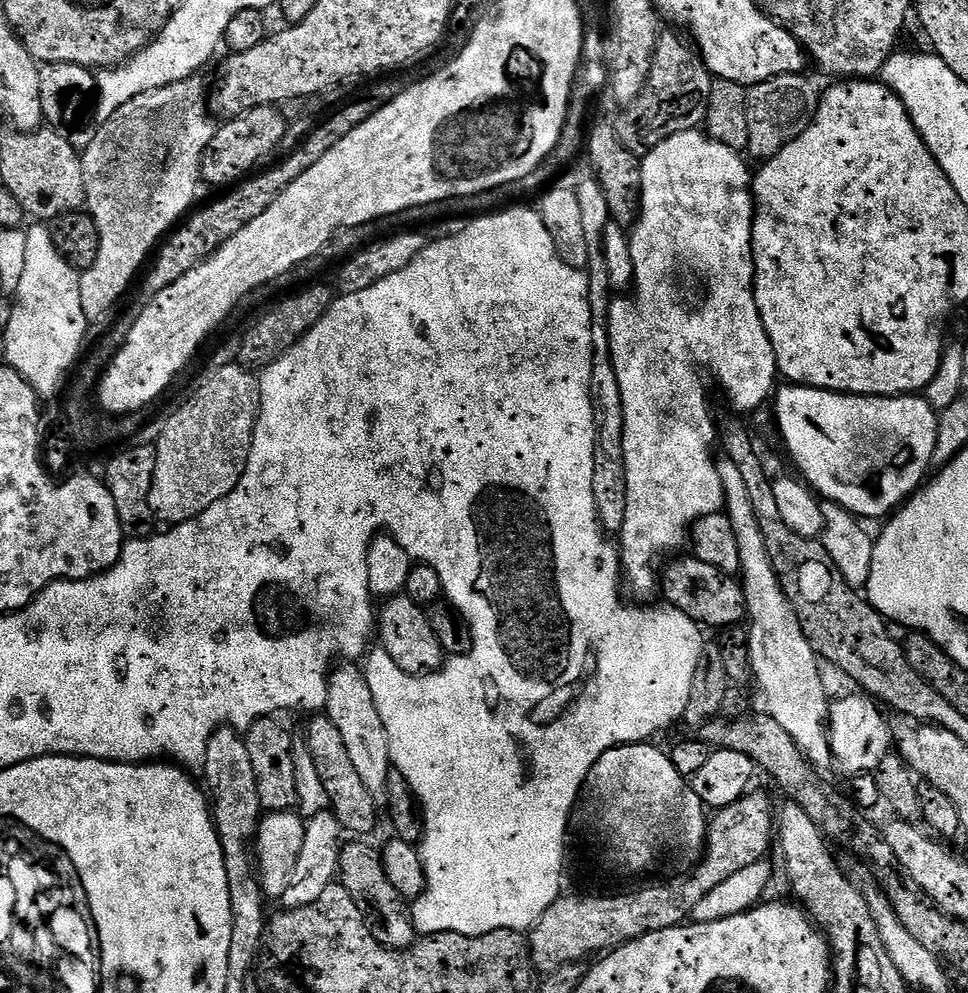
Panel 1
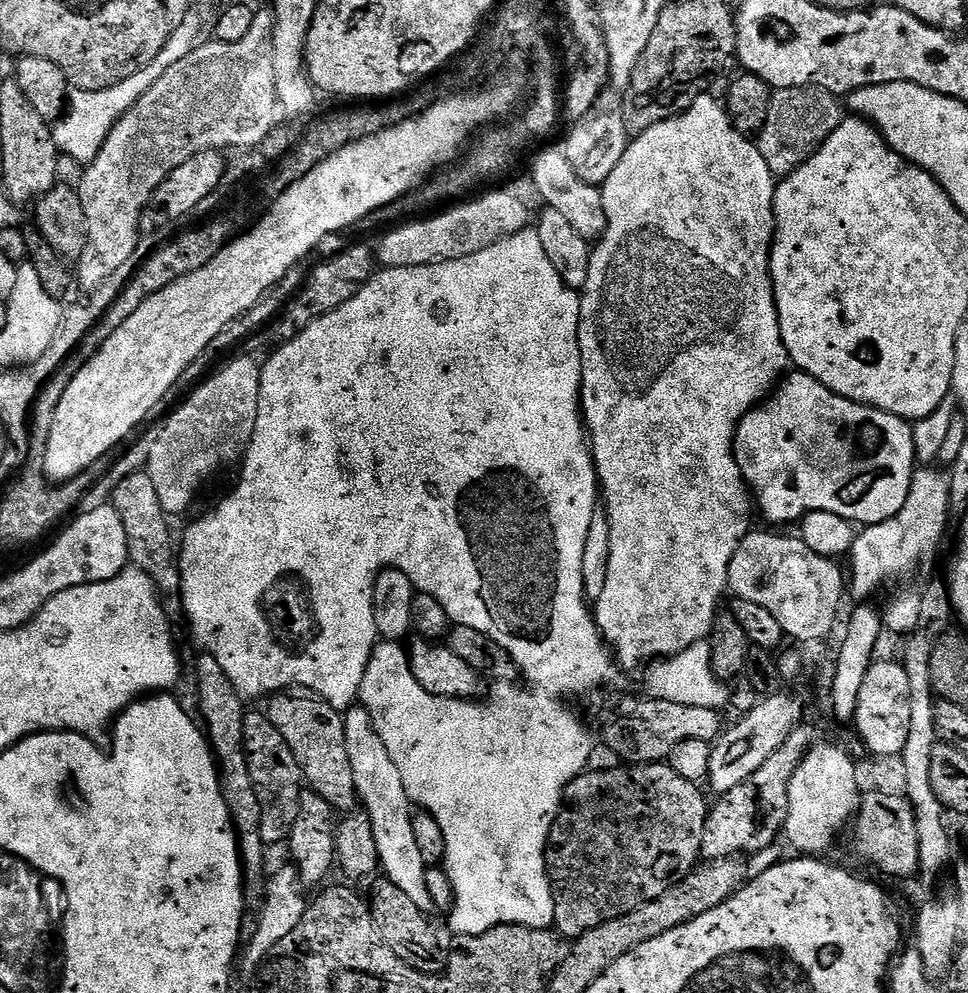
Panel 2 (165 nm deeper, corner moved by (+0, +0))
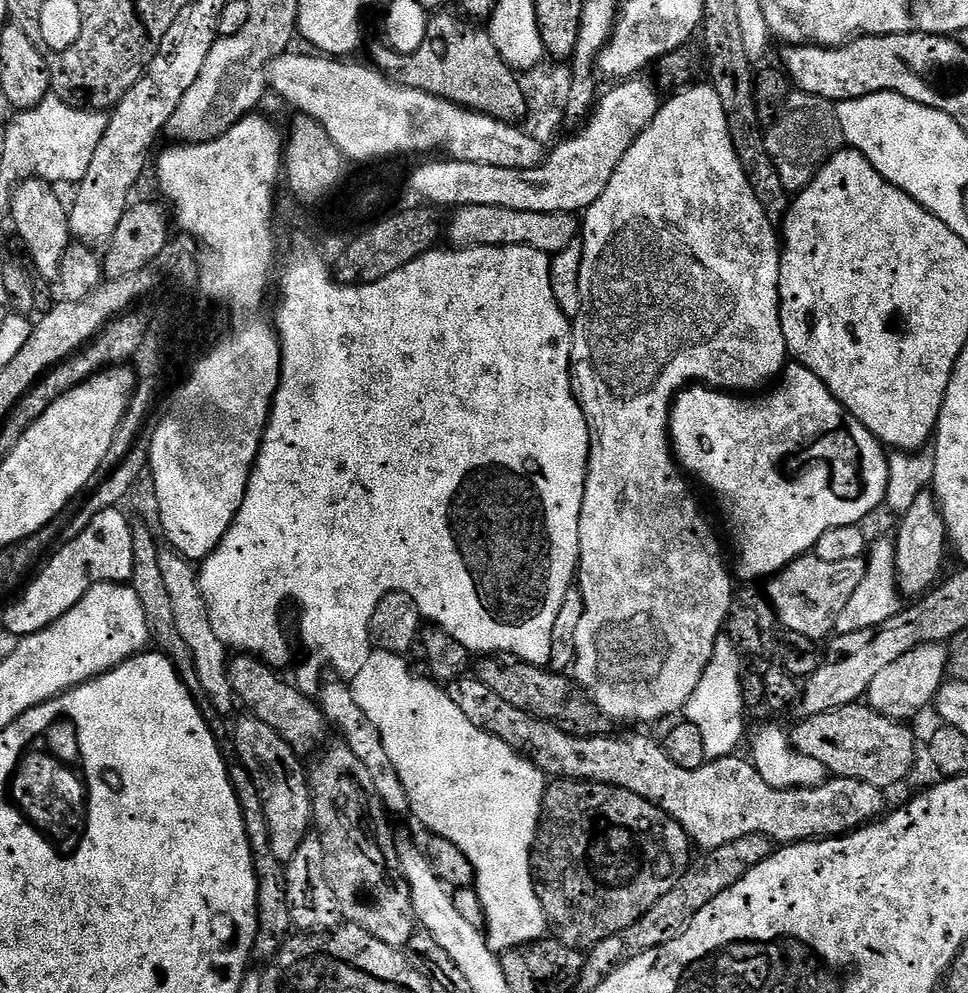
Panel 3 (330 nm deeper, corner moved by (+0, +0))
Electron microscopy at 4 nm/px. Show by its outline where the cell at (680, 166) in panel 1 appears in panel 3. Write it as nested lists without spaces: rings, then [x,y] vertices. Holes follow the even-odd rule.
[[[693,83],[669,95],[672,97],[669,100],[667,97],[661,103],[656,117],[632,143],[630,150],[626,150],[622,162],[618,162],[618,170],[614,170],[614,178],[610,178],[606,190],[602,190],[602,198],[590,205],[582,216],[582,310],[572,320],[572,382],[576,400],[588,423],[590,450],[586,490],[578,522],[578,587],[584,609],[578,625],[574,679],[596,703],[598,710],[602,710],[602,714],[606,714],[613,722],[629,720],[632,724],[652,724],[675,712],[683,713],[687,709],[688,699],[694,690],[698,690],[698,682],[702,682],[702,674],[714,654],[716,639],[725,631],[728,611],[732,605],[733,577],[730,568],[724,565],[720,540],[716,537],[699,498],[692,493],[692,488],[688,485],[689,477],[680,467],[672,450],[672,401],[685,388],[699,384],[713,390],[727,390],[732,394],[755,393],[760,390],[755,388],[768,383],[771,385],[783,373],[790,360],[780,317],[782,240],[777,225],[750,186],[742,170],[742,162],[738,162],[738,154],[734,150],[728,129],[728,115],[722,108],[722,101],[718,99],[711,83],[700,83]]]

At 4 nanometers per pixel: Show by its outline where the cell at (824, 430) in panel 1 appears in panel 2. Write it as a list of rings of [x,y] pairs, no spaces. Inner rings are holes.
[[[799,370],[785,375],[767,399],[740,419],[734,447],[759,515],[761,512],[772,524],[795,525],[808,512],[838,514],[856,526],[886,522],[886,518],[894,518],[902,510],[918,467],[909,421],[835,396],[822,382]]]

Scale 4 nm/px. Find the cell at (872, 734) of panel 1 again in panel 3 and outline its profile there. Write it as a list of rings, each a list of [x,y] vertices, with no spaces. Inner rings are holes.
[[[923,644],[910,650],[910,654],[902,654],[902,658],[898,658],[898,662],[891,666],[886,666],[886,670],[881,670],[874,677],[874,682],[870,682],[866,700],[870,707],[886,718],[908,722],[911,721],[911,716],[918,715],[927,704],[929,707],[935,701],[947,676],[947,647],[944,644]]]

